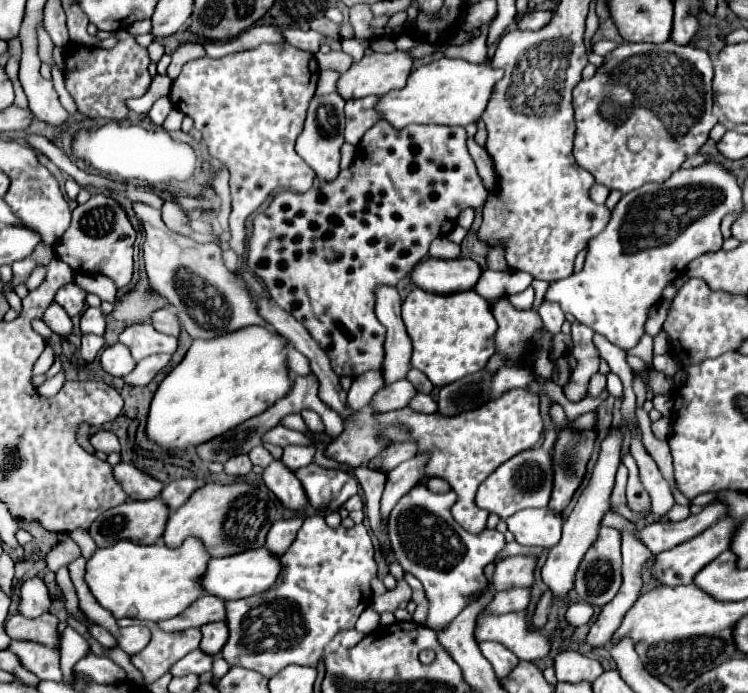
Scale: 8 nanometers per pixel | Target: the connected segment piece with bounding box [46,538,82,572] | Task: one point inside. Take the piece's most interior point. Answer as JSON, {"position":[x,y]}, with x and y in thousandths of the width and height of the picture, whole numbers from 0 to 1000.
{"position":[82,801]}

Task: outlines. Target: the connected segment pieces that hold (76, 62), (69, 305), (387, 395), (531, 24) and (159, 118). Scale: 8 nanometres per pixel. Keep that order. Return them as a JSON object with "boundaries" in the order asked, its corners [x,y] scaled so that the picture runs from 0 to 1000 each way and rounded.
{"boundaries":[[[[156,43],[154,55],[158,63],[147,72],[118,69],[102,61],[91,61],[86,66],[86,115],[88,130],[104,150],[104,159],[115,170],[136,170],[136,173],[179,173],[179,162],[168,153],[168,144],[187,141],[195,136],[201,124],[201,81],[193,66],[187,66],[179,52],[170,43]]],[[[96,407],[78,418],[75,436],[88,447],[91,456],[102,456],[112,444],[112,427],[115,427],[115,421]]],[[[532,548],[532,551],[521,554],[521,557],[508,560],[508,563],[500,569],[495,589],[505,592],[505,595],[535,592],[535,589],[543,589],[556,569],[559,569],[556,560],[553,560],[545,548]]],[[[714,14],[714,17],[703,20],[701,29],[695,29],[690,38],[693,38],[695,43],[719,43],[719,40],[725,40],[727,35],[735,32],[735,23],[738,23],[735,14]]],[[[219,139],[219,141],[214,141],[214,144],[206,147],[206,153],[201,156],[198,167],[201,167],[201,173],[203,173],[209,182],[217,182],[217,176],[222,173],[222,167],[225,167],[227,159],[230,159],[230,147],[227,147],[225,139]]]]}

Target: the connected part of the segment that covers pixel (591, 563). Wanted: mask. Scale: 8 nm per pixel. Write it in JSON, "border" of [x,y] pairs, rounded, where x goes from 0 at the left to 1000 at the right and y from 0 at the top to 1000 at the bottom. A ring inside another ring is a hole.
{"border":[[[802,762],[799,776],[794,785],[786,791],[781,799],[773,825],[770,825],[770,840],[767,848],[775,860],[775,866],[794,872],[794,874],[807,874],[813,872],[829,851],[832,846],[832,805],[829,805],[829,768],[824,762]]]}

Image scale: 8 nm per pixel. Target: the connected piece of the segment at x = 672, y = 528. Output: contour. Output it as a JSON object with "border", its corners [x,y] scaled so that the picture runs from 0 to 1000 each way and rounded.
{"border":[[[955,719],[952,724],[947,724],[936,742],[930,745],[920,745],[917,750],[909,753],[874,753],[866,756],[853,773],[856,779],[869,791],[869,797],[880,799],[885,794],[896,794],[901,791],[906,782],[917,782],[928,773],[933,773],[936,768],[941,768],[944,762],[949,762],[955,753],[960,753],[968,742],[973,742],[973,727],[963,719]]]}

